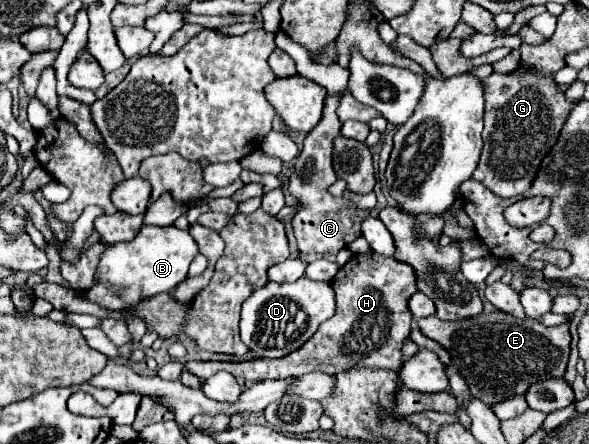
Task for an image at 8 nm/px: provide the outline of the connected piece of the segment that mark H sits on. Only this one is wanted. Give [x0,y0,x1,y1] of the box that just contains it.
[185,250,417,380]

